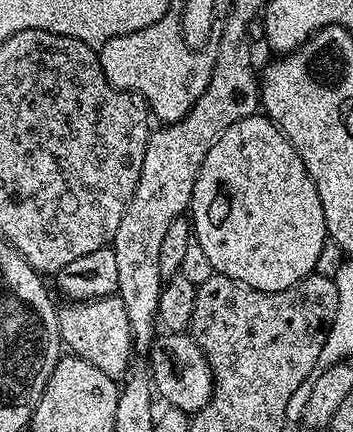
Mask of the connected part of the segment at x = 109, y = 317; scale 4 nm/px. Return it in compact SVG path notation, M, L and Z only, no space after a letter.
M120 294L108 295L105 299L69 301L64 305L57 313L62 344L77 358L120 380L130 370L129 362L135 350L133 326L127 321L127 309L123 309Z

